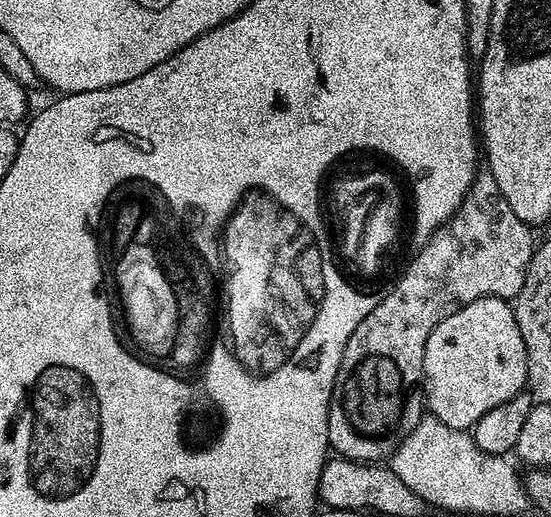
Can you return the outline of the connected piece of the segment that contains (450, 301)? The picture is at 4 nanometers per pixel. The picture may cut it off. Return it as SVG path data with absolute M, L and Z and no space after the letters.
M487 170L477 171L474 182L470 186L470 190L466 194L462 206L458 206L458 210L454 215L445 224L441 224L439 230L429 238L426 246L422 246L422 250L418 250L418 254L412 260L409 260L403 272L396 279L396 283L384 295L384 300L378 302L378 306L374 306L374 310L370 310L366 314L366 318L362 318L362 322L358 322L358 330L354 330L354 334L350 334L350 338L346 342L346 350L342 350L342 358L338 366L338 374L336 375L334 390L332 391L332 401L330 402L330 410L328 411L328 442L331 451L337 457L357 462L387 461L392 453L395 452L398 445L416 429L418 422L423 420L426 415L426 401L422 395L426 338L430 338L434 326L438 326L438 322L442 322L442 318L450 318L450 314L462 310L462 306L466 306L478 298L497 296L503 300L511 301L519 294L526 282L526 270L532 257L532 249L534 247L532 232L533 229L529 225L524 224L522 218L518 218L518 214L514 214L514 210L510 210L506 198L502 198L502 190L498 190L498 182L494 182L494 174Z

